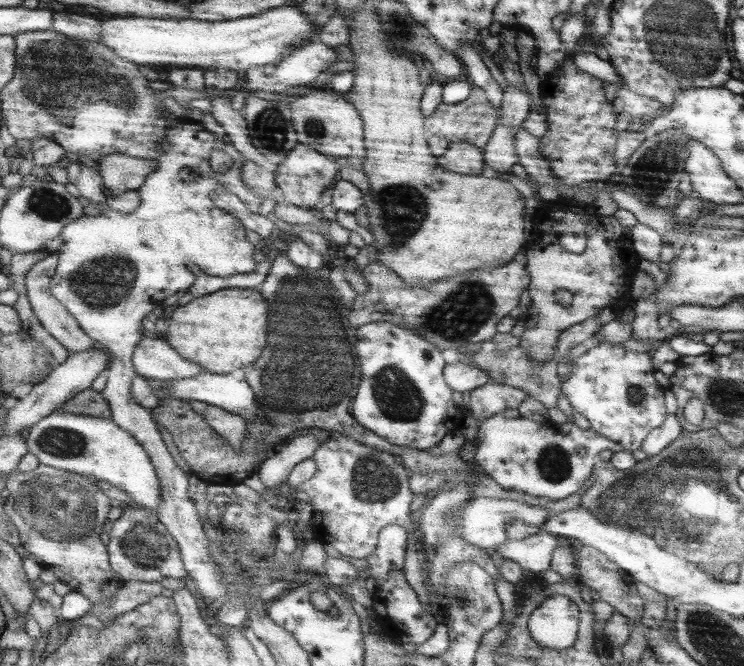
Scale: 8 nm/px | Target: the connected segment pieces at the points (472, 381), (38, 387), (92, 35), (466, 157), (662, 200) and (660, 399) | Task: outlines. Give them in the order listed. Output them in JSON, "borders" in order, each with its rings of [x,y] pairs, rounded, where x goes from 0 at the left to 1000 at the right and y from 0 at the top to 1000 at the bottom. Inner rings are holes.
{"borders":[[[[617,542],[612,547],[601,547],[595,553],[595,569],[609,590],[632,589],[657,574],[655,563],[644,557],[641,551]]],[[[132,518],[109,532],[93,532],[90,539],[83,547],[78,547],[58,575],[48,577],[36,595],[16,607],[17,613],[13,614],[7,629],[7,653],[1,658],[26,655],[34,643],[44,643],[50,634],[55,634],[58,628],[79,616],[79,610],[87,610],[87,604],[93,604],[101,592],[120,584],[128,569],[145,554],[147,541],[141,523]]],[[[73,21],[69,47],[89,53],[93,57],[137,63],[136,33],[130,27],[122,27],[122,24]]],[[[625,213],[602,215],[601,225],[593,234],[585,234],[585,249],[594,255],[606,257],[614,261],[645,261],[652,257],[648,240],[648,224],[633,219]]],[[[894,194],[867,206],[862,218],[848,230],[839,255],[827,263],[825,272],[837,287],[855,294],[868,309],[905,315],[915,296],[909,279],[910,270],[919,263],[922,216],[926,212],[929,207],[907,194]]],[[[808,514],[766,547],[765,568],[753,578],[757,596],[792,635],[792,644],[847,680],[894,629],[892,584],[880,572],[872,530],[839,527],[833,515]]]]}

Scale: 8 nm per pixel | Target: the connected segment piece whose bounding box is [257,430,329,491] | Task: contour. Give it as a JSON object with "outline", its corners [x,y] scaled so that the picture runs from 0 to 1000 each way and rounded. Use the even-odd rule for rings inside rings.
{"outline":[[[409,646],[403,653],[394,655],[388,664],[383,665],[372,680],[359,688],[347,703],[347,715],[351,715],[358,736],[370,734],[374,730],[382,731],[384,715],[388,707],[406,691],[415,689],[421,677],[431,670],[442,653],[434,649],[418,649]]]}

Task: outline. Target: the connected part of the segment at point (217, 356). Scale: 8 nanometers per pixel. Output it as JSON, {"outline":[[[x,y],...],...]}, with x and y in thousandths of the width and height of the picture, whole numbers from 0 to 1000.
{"outline":[[[300,434],[278,444],[262,447],[257,456],[235,459],[223,477],[226,494],[219,503],[230,520],[246,538],[270,547],[284,562],[327,562],[329,547],[340,547],[353,533],[359,520],[359,495],[362,495],[362,456],[347,434]]]}

